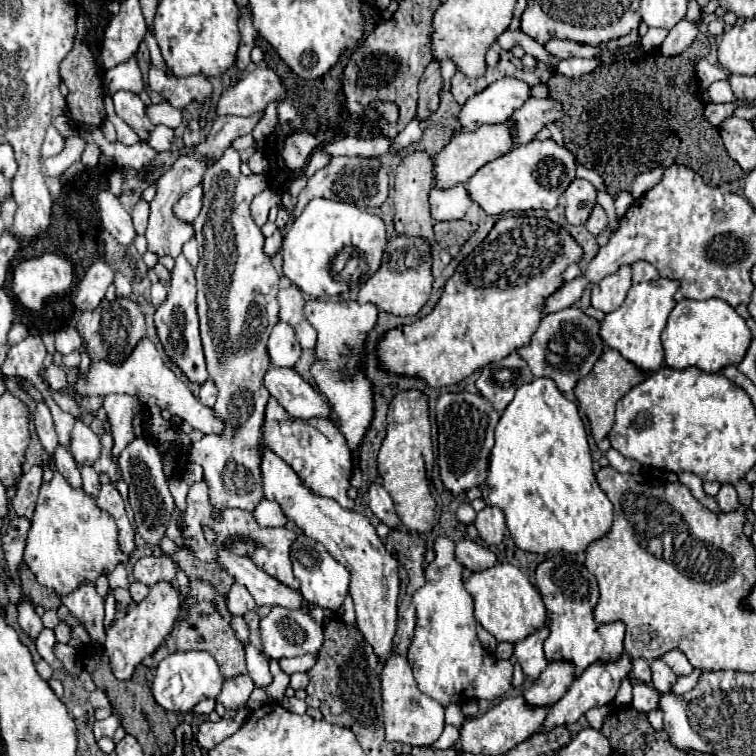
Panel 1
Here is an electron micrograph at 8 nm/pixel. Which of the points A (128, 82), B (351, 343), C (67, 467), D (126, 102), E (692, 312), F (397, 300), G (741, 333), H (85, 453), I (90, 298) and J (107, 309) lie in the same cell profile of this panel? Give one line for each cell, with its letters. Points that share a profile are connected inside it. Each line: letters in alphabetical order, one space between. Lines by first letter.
A
B
C
D
E G
F
H
I
J

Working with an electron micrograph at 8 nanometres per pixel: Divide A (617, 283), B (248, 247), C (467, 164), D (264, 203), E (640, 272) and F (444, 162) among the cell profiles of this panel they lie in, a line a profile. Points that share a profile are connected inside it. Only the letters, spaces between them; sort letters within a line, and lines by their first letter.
A
B
C F
D
E

